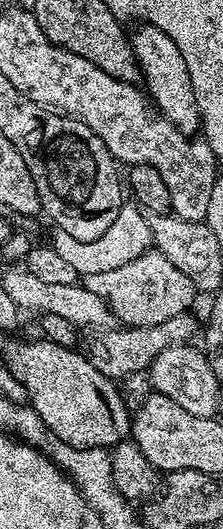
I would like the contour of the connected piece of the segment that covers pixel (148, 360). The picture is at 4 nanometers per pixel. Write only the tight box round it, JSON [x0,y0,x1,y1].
[88,312,197,381]

